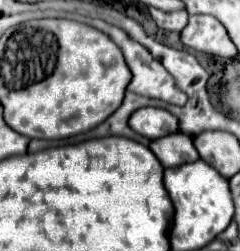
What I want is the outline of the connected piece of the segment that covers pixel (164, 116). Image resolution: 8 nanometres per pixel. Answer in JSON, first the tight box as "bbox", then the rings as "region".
{"bbox":[129,106,179,140],"region":[[[153,106],[139,108],[129,118],[129,128],[133,128],[141,136],[147,136],[149,140],[177,132],[177,124],[179,122],[173,114],[169,114],[167,110],[161,110],[161,108],[153,108]]]}

